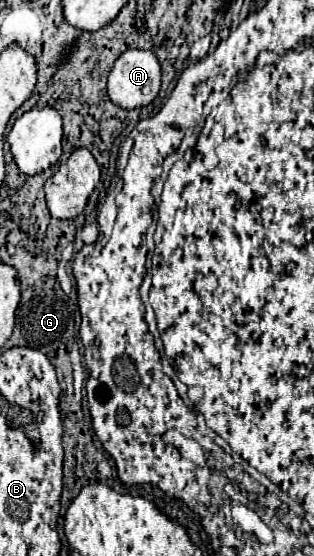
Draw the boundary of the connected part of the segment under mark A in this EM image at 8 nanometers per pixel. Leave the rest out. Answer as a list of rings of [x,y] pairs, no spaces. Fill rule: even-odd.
[[[126,50],[112,66],[108,76],[108,96],[116,106],[140,108],[150,104],[160,90],[160,64],[150,50]]]

